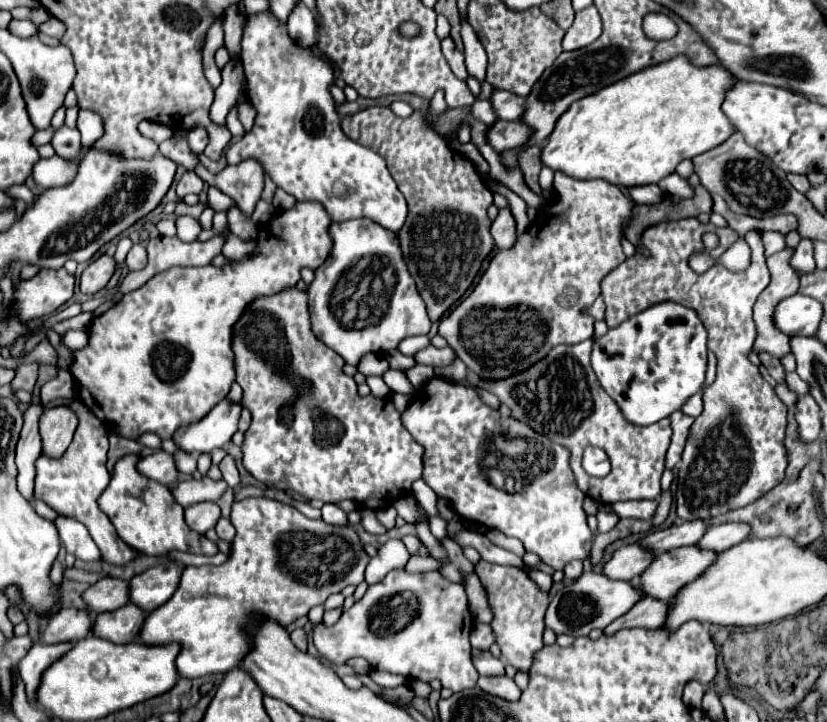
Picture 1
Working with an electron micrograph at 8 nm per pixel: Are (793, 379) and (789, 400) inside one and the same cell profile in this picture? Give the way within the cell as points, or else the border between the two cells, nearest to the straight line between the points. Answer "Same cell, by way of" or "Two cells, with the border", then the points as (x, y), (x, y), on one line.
Two cells, with the border (786, 383), (796, 394), (798, 394), (799, 397)

